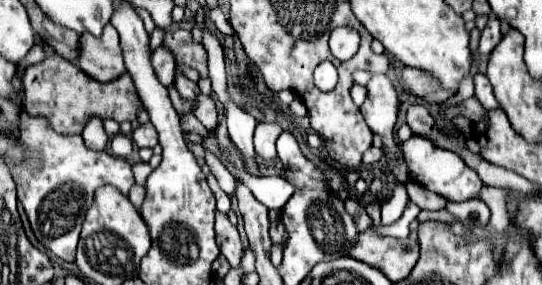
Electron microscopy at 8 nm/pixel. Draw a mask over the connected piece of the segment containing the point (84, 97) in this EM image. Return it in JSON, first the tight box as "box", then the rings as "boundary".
{"box":[23,52,143,134],"boundary":[[[51,52],[41,64],[29,66],[25,70],[23,84],[25,112],[29,112],[31,116],[45,116],[51,122],[53,130],[59,134],[81,134],[91,116],[111,118],[119,124],[125,120],[133,122],[137,118],[137,112],[143,108],[143,102],[139,100],[135,84],[127,72],[115,82],[97,82],[87,76],[77,64],[67,62],[55,52]]]}

